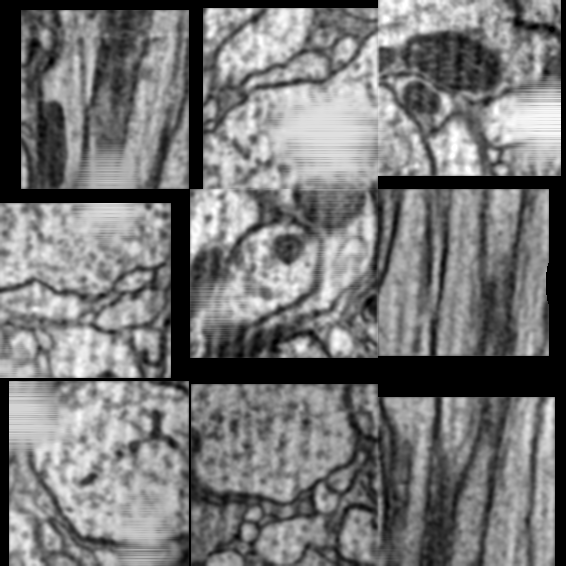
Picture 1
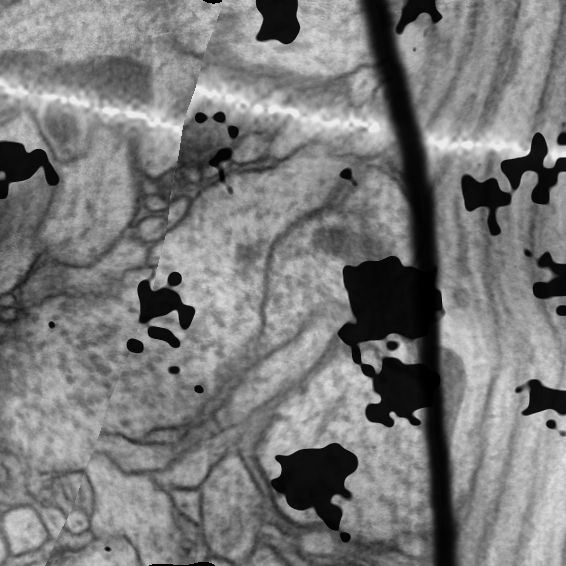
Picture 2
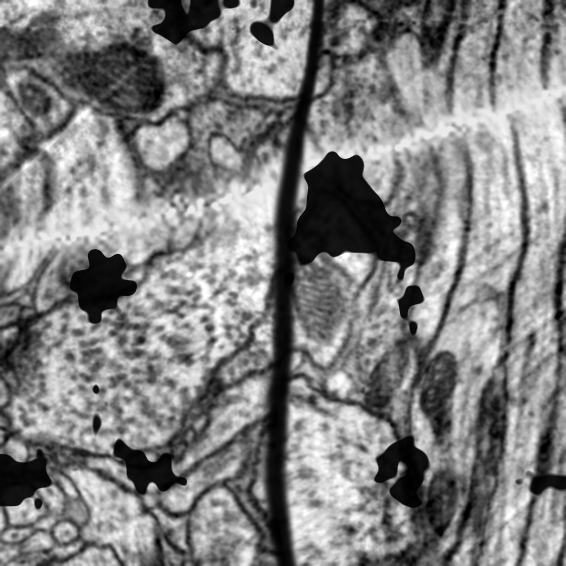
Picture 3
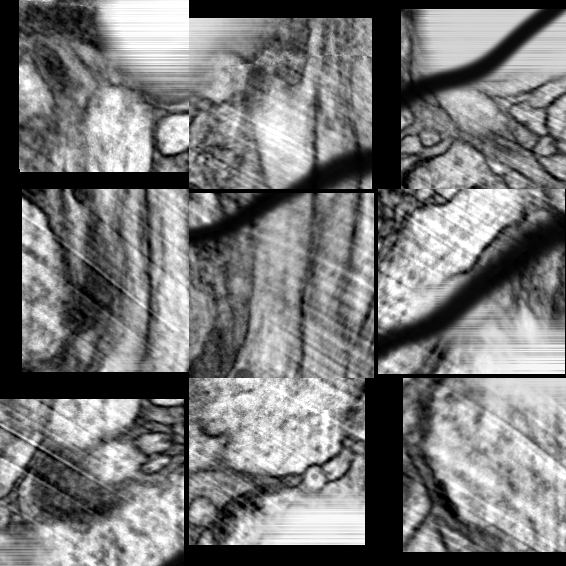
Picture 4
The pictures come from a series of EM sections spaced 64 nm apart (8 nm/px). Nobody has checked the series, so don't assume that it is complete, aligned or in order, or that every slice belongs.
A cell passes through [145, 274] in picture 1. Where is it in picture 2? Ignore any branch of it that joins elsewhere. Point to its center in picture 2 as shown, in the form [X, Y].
[164, 436]

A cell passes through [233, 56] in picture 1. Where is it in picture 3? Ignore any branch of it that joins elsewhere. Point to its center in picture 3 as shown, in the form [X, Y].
[93, 173]

